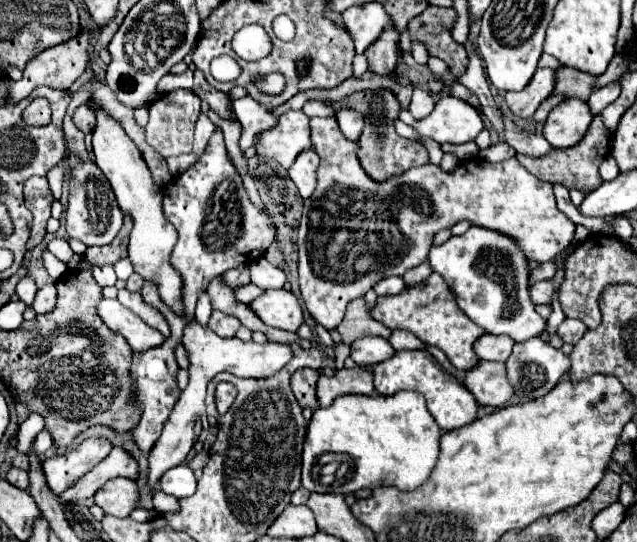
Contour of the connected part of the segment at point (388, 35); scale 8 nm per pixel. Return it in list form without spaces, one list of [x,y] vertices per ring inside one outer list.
[[[396,26],[384,28],[380,38],[372,46],[366,48],[366,56],[370,60],[370,70],[374,70],[376,74],[382,74],[382,76],[392,72],[398,64],[398,42],[400,42],[400,34],[398,34]]]

